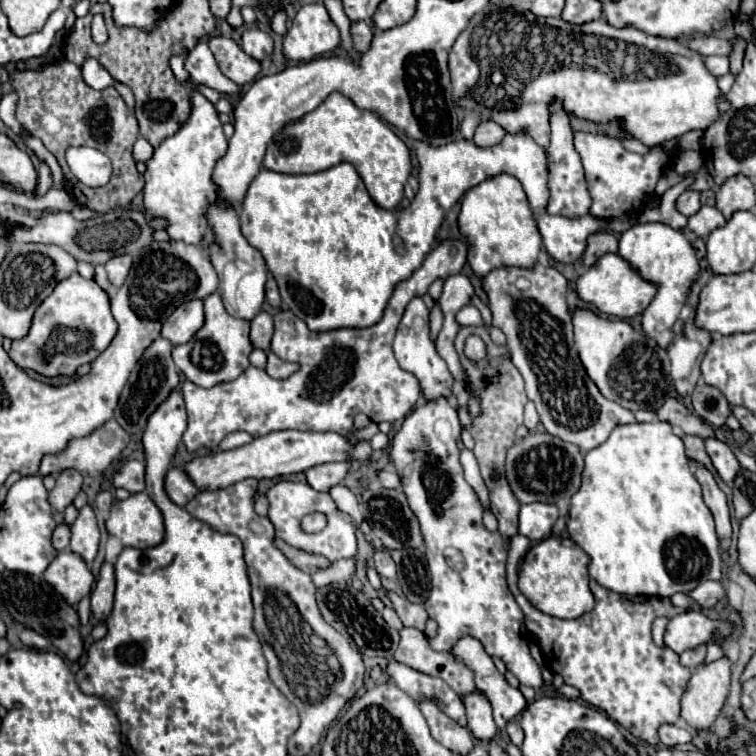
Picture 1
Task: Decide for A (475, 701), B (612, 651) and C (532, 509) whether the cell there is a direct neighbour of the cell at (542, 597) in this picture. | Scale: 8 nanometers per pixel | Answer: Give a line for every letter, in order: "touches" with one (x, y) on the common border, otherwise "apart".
A: apart
B: touches (557, 616)
C: touches (542, 539)

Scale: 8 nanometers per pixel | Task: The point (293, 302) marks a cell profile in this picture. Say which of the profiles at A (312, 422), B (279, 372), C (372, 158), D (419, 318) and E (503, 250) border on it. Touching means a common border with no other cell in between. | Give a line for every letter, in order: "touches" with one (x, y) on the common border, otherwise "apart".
A: touches (359, 327)
B: apart
C: touches (333, 166)
D: apart
E: touches (510, 176)

